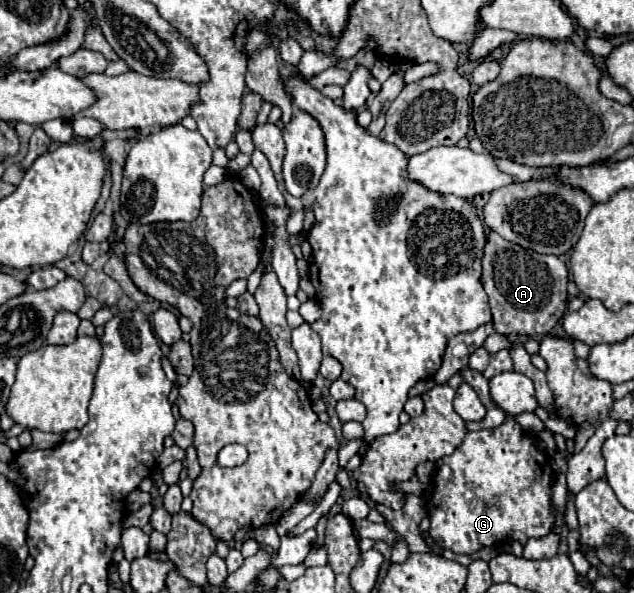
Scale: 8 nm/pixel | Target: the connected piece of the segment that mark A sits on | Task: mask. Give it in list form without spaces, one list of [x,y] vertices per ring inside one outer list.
[[[489,231],[483,265],[483,289],[489,295],[493,327],[505,337],[543,337],[567,311],[567,267],[555,255],[523,249]]]

